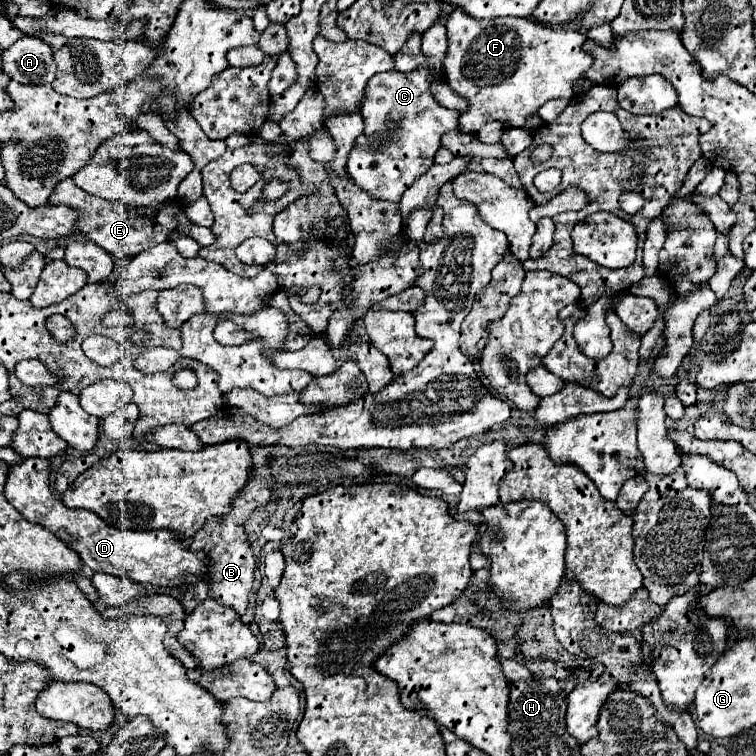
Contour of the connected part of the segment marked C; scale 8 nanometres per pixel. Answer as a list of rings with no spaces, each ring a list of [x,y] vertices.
[[[443,21],[425,31],[421,53],[425,55],[421,69],[411,73],[377,73],[367,83],[363,95],[361,113],[365,129],[355,139],[355,145],[347,155],[347,173],[375,199],[397,203],[403,197],[407,185],[411,185],[413,179],[421,177],[433,165],[433,155],[441,147],[441,135],[459,127],[459,111],[441,107],[429,91],[431,83],[445,81],[443,57],[447,53],[447,33]]]

